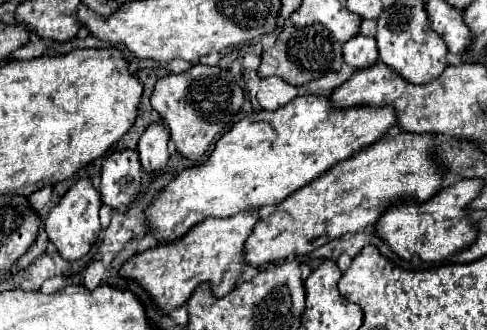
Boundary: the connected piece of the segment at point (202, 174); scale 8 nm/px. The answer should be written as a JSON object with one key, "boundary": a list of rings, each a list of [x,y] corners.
{"boundary":[[[314,94],[298,96],[272,112],[254,112],[216,142],[206,162],[182,170],[164,188],[146,210],[148,224],[158,230],[160,242],[172,242],[206,218],[228,218],[244,210],[278,204],[334,164],[378,142],[396,122],[392,106],[334,108],[330,98]]]}

